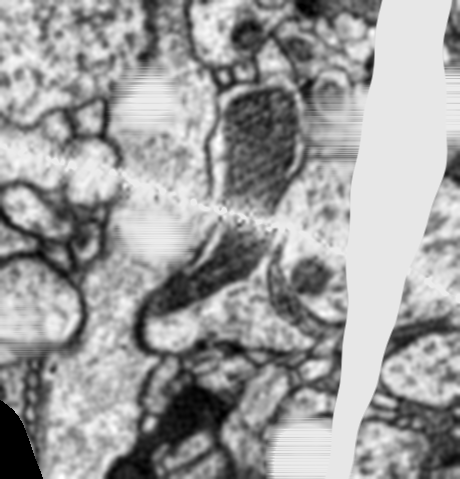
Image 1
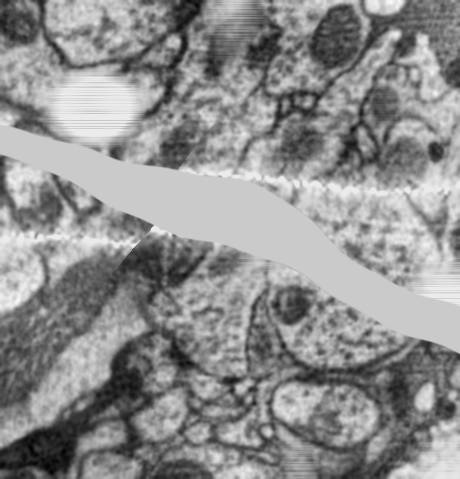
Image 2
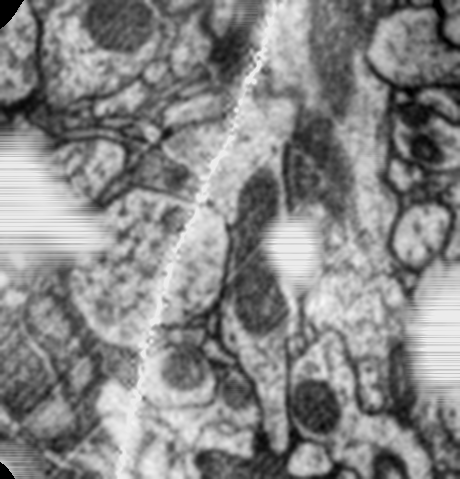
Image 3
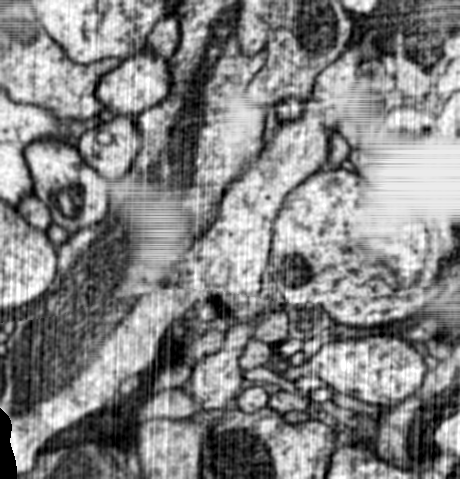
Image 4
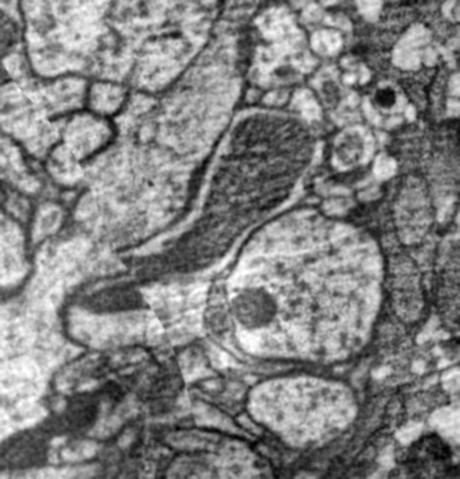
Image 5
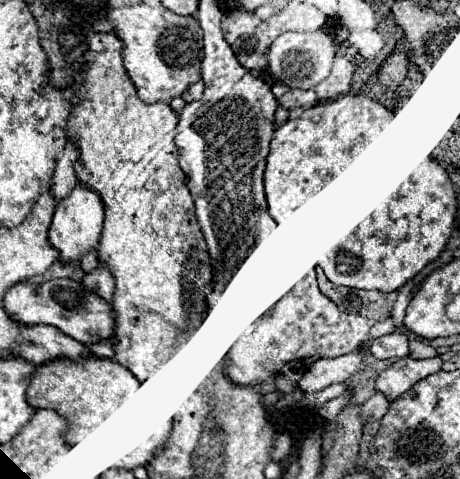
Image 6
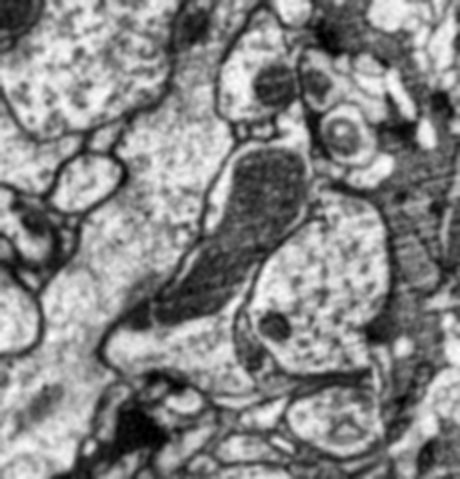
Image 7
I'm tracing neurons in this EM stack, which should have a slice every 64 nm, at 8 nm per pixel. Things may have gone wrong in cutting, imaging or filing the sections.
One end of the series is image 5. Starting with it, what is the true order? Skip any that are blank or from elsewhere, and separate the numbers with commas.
5, 1, 7, 6, 3, 2, 4

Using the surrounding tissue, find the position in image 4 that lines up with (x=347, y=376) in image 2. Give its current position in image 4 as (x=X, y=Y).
(x=389, y=332)

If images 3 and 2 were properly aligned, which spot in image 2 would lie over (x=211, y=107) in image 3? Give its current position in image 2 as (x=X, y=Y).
(x=180, y=371)

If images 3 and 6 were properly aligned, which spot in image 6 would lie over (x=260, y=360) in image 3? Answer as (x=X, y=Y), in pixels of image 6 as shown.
(x=231, y=82)

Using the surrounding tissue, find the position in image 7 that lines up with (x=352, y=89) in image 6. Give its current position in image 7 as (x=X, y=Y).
(x=377, y=197)

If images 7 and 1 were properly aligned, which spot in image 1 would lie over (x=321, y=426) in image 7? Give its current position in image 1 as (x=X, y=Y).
(x=417, y=376)

